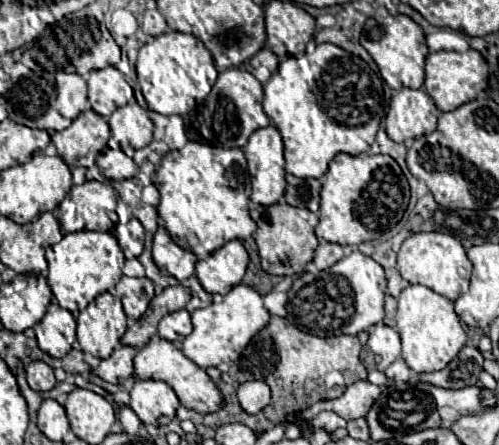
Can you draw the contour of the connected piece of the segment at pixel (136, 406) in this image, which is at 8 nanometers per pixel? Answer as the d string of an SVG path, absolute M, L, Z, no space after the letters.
M137 379L131 389L129 407L145 425L167 425L175 419L179 399L163 381Z

